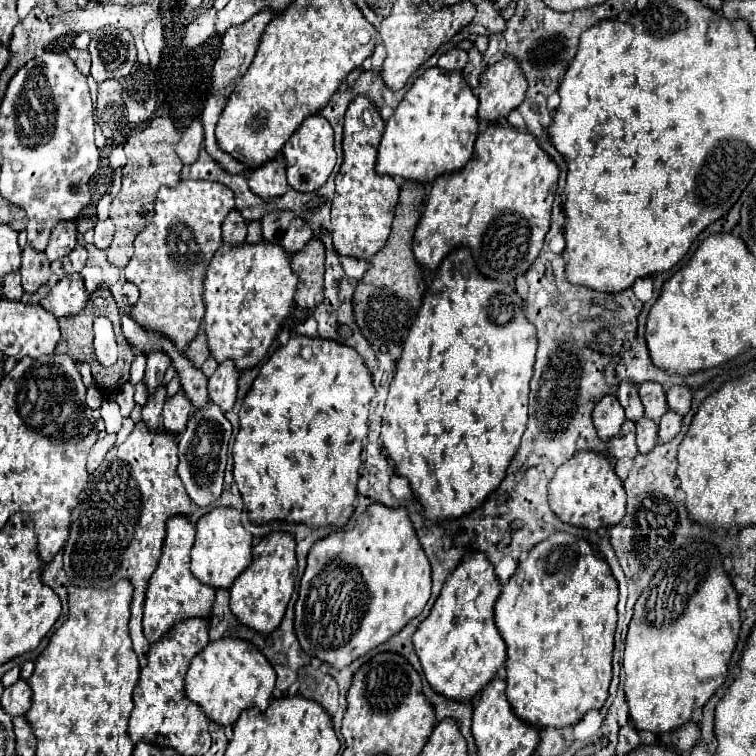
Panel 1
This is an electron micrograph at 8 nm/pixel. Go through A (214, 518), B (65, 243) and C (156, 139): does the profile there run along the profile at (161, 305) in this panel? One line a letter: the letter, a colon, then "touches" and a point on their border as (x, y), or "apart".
A: apart
B: apart
C: touches (150, 221)

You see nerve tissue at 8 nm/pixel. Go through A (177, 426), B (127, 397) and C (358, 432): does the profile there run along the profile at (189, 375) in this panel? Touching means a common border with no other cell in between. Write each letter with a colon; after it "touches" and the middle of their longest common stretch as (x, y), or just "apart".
A: touches (188, 397)
B: apart
C: apart

